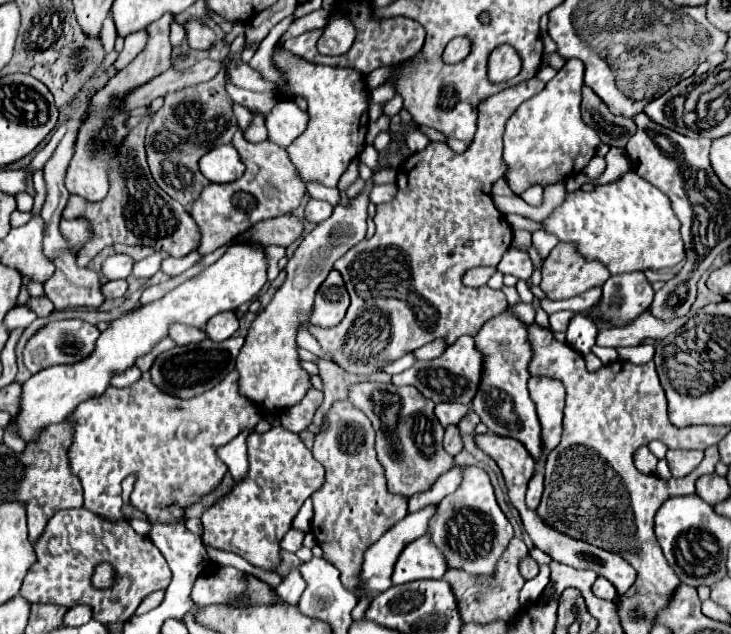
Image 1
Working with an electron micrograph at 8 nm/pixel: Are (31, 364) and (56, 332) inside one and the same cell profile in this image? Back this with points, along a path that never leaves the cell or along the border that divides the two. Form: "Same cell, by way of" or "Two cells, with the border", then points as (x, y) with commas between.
Same cell, by way of (33, 367), (51, 354)

